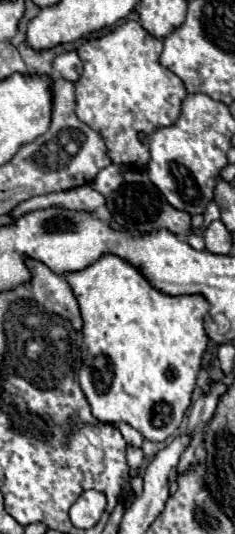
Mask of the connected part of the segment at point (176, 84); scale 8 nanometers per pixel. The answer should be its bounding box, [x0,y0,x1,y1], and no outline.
[75,20,187,168]

